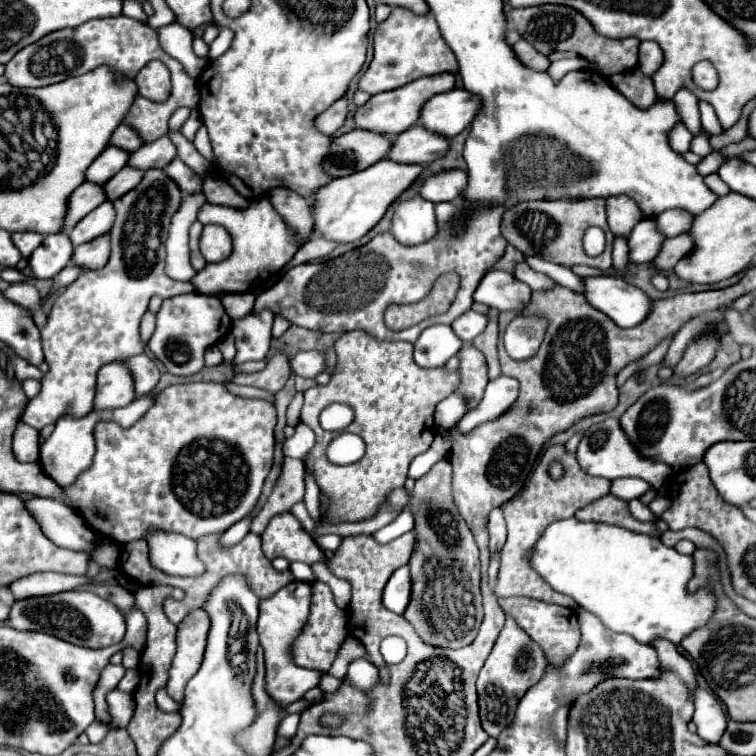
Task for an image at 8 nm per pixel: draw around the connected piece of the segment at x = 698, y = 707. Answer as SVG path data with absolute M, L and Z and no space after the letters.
M697 688L695 694L693 722L697 726L697 736L709 744L717 744L727 728L727 716L723 714L719 700L703 688Z

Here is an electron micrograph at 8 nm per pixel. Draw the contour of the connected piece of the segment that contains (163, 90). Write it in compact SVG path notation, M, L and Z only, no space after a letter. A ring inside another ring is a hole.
M151 60L135 76L135 84L137 84L141 96L155 100L155 102L163 102L171 92L169 68L160 60Z

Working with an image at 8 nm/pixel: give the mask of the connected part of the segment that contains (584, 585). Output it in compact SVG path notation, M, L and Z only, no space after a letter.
M575 518L553 522L543 532L537 546L529 552L529 564L549 586L571 596L579 606L593 612L609 630L625 632L641 644L649 644L653 638L665 638L679 644L689 632L707 624L715 610L715 596L711 592L687 592L687 582L693 576L691 556L683 556L677 550L663 546L655 536L631 532L619 526L581 522Z

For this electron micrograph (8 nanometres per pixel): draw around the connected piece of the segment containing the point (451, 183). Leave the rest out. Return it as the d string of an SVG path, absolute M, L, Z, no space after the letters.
M441 170L423 180L419 194L431 202L451 202L467 186L467 174L463 170Z

